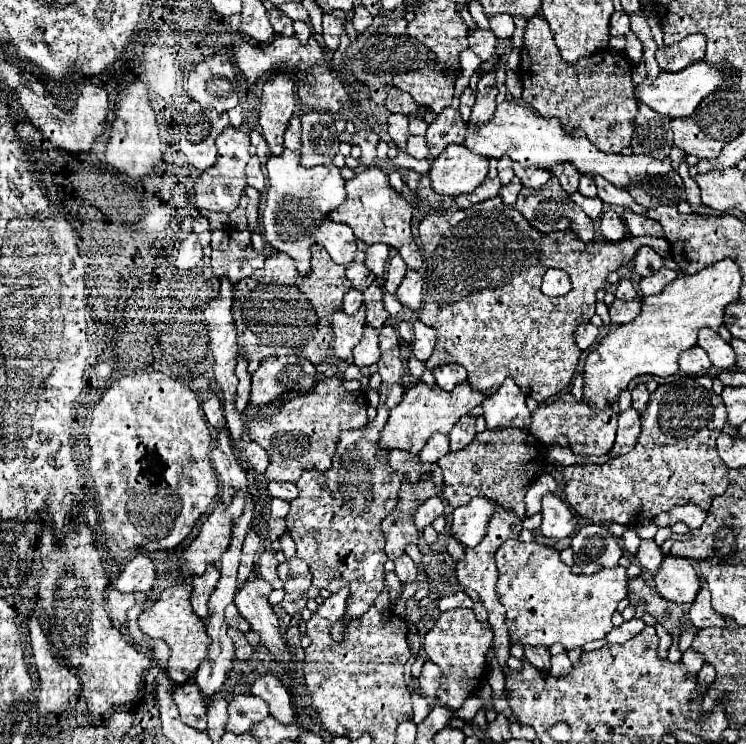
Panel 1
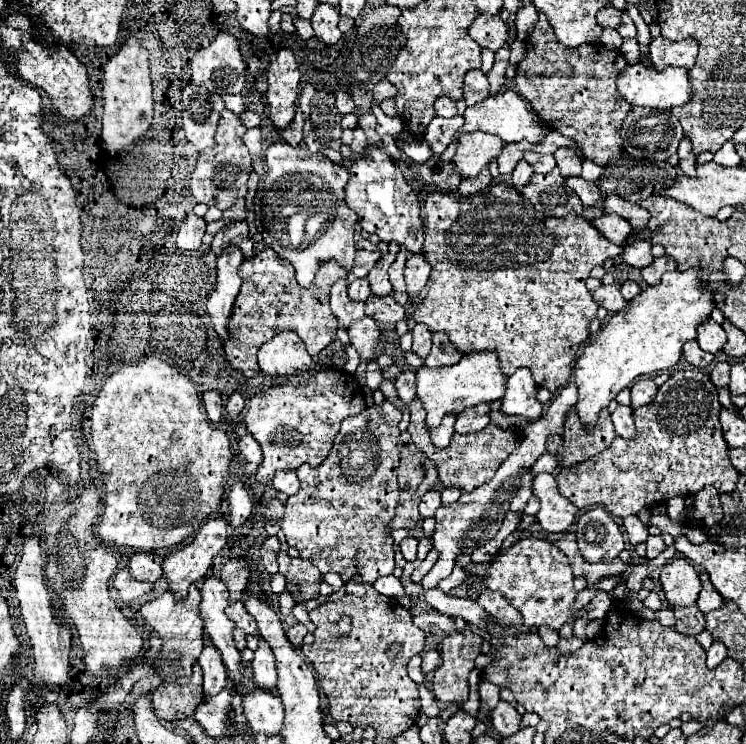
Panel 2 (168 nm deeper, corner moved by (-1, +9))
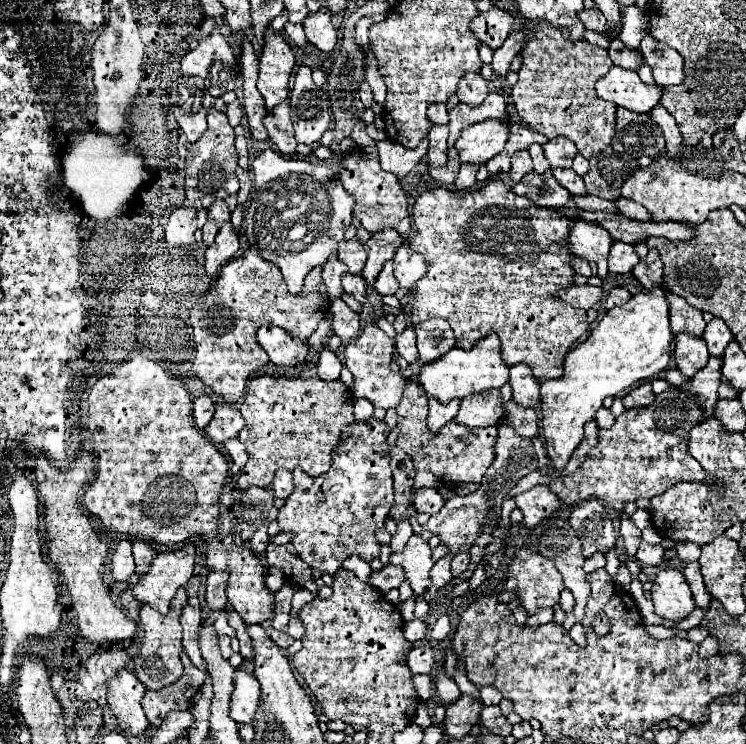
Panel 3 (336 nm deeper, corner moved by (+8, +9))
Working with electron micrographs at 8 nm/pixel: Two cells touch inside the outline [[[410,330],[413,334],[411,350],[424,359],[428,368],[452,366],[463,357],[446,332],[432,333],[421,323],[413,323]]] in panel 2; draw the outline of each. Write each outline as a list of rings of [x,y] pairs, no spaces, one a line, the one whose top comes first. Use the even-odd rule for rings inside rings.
[[[413,323],[410,330],[413,334],[412,352],[425,359],[431,351],[432,332],[421,323]]]
[[[446,332],[432,333],[431,351],[424,359],[428,368],[442,368],[452,366],[463,357],[456,344],[452,344],[450,336]]]

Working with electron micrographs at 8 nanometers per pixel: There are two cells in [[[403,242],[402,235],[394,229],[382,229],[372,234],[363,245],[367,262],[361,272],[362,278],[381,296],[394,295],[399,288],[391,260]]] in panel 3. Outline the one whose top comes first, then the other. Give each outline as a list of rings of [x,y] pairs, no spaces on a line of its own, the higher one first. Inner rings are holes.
[[[382,229],[381,232],[372,234],[364,246],[367,262],[361,275],[367,285],[374,284],[382,271],[385,262],[391,261],[396,249],[404,242],[402,235],[394,229]]]
[[[385,262],[378,279],[374,281],[373,288],[381,296],[394,295],[399,288],[399,282],[394,275],[393,262]]]

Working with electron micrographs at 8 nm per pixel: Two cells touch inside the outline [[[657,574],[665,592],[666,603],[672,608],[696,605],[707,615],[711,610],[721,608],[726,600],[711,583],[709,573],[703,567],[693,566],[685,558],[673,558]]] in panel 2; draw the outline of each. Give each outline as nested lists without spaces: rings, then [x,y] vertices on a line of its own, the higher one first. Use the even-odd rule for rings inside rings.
[[[673,558],[658,572],[661,574],[656,577],[665,592],[665,604],[672,608],[696,605],[702,587],[696,566],[685,558]]]
[[[696,566],[696,569],[702,584],[696,606],[701,610],[701,613],[707,615],[711,610],[721,608],[726,600],[723,599],[723,596],[719,594],[713,586],[713,583],[711,583],[709,573],[707,573],[703,567]]]

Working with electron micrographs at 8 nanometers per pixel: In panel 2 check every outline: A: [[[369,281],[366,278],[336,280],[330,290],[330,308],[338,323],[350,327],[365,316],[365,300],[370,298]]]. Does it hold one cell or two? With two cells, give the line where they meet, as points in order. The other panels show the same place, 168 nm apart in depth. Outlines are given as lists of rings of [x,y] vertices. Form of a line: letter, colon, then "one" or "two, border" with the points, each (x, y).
A: two, border (350, 280), (347, 285), (348, 296), (351, 299), (363, 302)

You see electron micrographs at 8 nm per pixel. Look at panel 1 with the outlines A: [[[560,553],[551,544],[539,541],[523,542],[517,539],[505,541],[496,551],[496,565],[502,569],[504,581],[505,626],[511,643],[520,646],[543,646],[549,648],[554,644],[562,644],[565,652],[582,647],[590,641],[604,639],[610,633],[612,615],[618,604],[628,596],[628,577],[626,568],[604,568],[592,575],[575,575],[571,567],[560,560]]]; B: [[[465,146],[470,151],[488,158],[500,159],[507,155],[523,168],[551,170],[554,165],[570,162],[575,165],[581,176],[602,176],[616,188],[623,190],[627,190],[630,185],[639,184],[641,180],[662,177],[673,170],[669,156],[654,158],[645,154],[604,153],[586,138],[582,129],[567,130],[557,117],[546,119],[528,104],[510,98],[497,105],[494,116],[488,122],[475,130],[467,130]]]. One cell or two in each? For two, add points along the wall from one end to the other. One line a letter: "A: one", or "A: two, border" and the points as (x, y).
A: one
B: one

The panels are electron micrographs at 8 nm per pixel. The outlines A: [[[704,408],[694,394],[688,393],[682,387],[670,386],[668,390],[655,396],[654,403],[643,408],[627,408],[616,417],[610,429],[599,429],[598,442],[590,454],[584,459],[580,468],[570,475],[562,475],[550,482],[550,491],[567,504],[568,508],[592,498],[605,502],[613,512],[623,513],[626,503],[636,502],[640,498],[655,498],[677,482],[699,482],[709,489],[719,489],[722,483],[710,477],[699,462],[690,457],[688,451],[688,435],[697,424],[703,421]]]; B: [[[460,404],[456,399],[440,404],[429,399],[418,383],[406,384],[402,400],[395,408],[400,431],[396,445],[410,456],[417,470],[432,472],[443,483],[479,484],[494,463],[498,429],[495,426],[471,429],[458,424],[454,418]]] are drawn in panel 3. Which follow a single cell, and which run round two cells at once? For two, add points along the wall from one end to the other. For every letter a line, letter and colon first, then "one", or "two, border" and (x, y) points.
A: one
B: two, border (429, 399), (426, 424), (433, 433), (436, 433), (448, 421), (453, 419)

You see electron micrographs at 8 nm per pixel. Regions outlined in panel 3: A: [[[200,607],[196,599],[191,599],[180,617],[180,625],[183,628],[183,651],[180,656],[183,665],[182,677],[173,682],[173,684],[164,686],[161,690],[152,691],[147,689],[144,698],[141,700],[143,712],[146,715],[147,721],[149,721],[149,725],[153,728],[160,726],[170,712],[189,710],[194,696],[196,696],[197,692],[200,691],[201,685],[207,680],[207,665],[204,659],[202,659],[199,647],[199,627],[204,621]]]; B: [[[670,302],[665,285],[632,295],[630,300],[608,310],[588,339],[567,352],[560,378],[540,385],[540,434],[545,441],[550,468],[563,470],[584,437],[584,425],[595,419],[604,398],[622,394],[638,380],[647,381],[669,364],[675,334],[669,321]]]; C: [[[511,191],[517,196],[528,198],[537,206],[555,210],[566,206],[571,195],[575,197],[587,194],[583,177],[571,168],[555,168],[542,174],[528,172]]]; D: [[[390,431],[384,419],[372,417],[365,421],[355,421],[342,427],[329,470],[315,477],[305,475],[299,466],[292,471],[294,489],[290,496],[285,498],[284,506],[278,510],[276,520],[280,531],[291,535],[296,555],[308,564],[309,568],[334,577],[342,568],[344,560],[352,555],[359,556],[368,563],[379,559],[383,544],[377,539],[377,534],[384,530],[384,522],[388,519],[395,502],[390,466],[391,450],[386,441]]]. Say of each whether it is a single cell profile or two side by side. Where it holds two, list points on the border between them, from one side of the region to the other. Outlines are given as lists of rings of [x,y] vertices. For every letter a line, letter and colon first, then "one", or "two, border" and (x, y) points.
A: two, border (183, 651), (191, 662), (205, 673)
B: one
C: two, border (551, 170), (553, 177), (571, 194)
D: one

